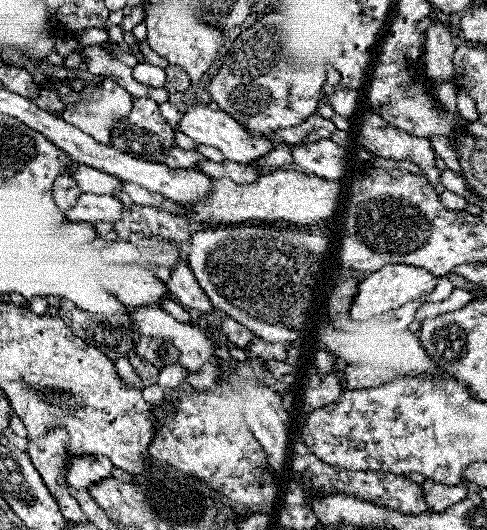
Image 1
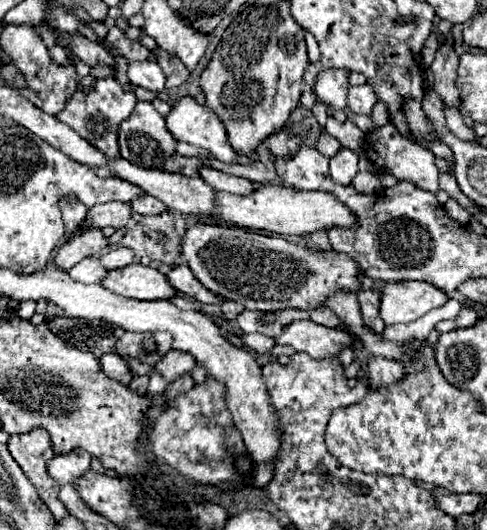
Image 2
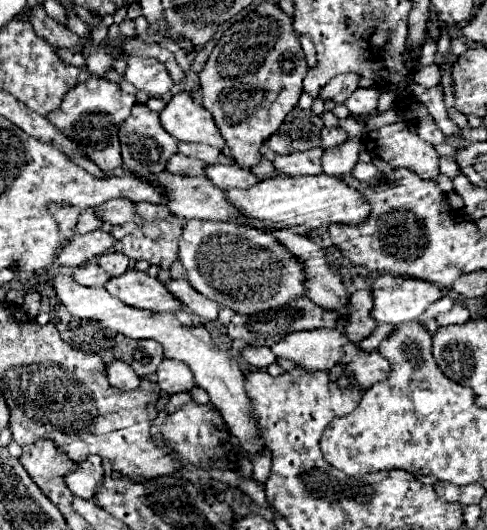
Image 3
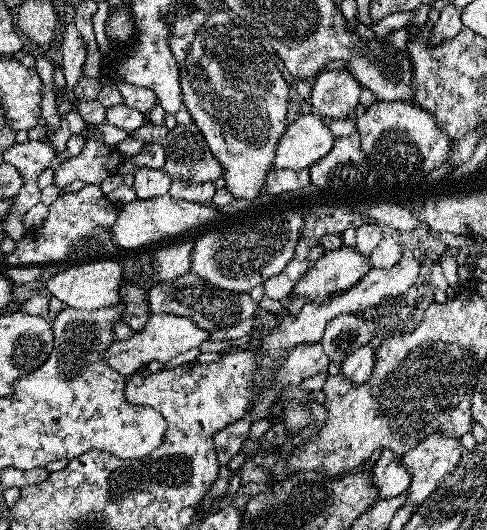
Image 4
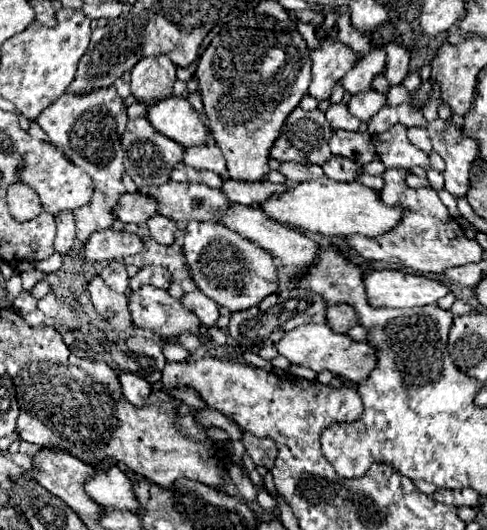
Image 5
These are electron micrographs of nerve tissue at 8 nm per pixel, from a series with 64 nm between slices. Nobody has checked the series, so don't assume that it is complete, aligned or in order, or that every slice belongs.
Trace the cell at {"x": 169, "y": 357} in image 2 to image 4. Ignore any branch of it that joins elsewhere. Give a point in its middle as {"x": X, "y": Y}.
{"x": 96, "y": 489}

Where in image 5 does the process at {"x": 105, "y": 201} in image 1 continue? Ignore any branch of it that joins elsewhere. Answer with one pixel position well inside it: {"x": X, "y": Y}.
{"x": 133, "y": 208}

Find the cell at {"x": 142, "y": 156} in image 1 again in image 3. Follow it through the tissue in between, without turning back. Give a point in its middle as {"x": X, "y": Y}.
{"x": 147, "y": 148}

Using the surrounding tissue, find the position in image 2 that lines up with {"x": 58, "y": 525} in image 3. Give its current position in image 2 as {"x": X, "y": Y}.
{"x": 48, "y": 517}

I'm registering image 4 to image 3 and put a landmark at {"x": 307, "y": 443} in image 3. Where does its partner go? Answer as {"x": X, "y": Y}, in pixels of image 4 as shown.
{"x": 177, "y": 428}

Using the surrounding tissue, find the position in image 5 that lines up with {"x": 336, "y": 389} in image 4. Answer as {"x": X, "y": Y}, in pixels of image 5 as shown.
{"x": 153, "y": 401}

